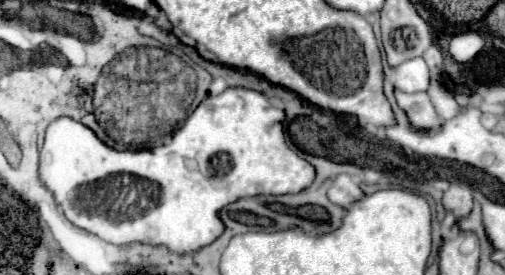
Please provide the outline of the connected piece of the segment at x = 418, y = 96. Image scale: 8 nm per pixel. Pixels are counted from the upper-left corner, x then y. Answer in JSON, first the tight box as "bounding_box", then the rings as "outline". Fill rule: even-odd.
{"bounding_box":[394,89,444,135],"outline":[[[394,89],[394,97],[396,97],[398,107],[406,113],[410,129],[414,129],[418,133],[424,133],[424,135],[434,135],[442,129],[444,119],[434,109],[426,91],[404,93],[400,89]]]}

